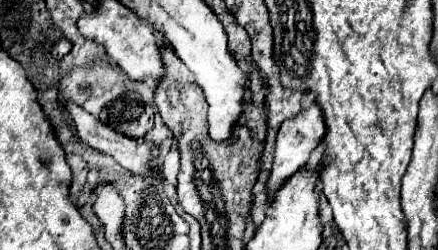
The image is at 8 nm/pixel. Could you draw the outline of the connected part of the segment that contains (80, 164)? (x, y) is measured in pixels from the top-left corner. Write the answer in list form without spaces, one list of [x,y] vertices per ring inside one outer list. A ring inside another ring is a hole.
[[[67,154],[67,164],[71,166],[71,172],[73,172],[69,192],[71,192],[71,196],[77,196],[79,190],[83,188],[83,184],[85,184],[89,168],[87,168],[87,162],[79,154]]]

